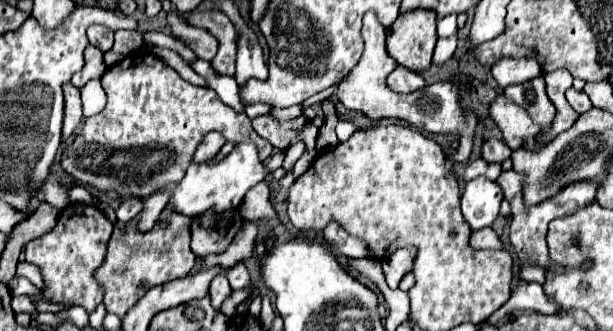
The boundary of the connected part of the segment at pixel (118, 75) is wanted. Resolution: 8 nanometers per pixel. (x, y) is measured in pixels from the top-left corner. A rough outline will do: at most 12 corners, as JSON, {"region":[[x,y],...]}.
{"region":[[138,49],[62,153],[80,183],[150,197],[210,131],[272,145]]}

